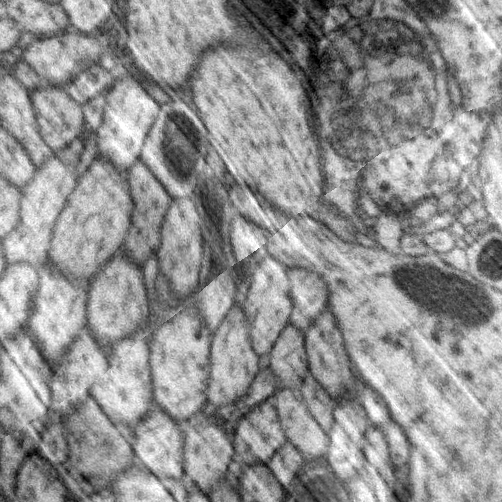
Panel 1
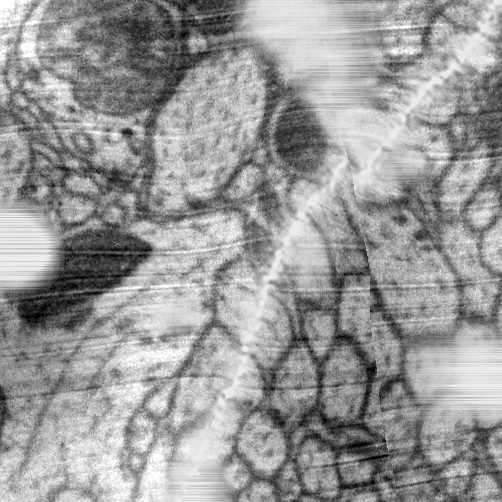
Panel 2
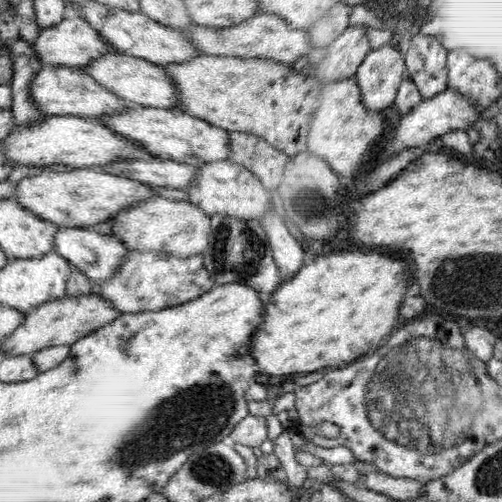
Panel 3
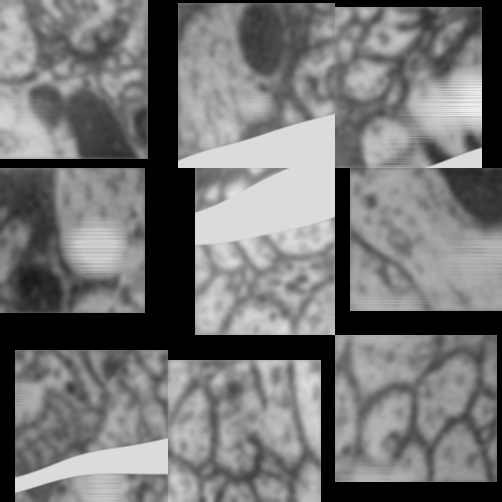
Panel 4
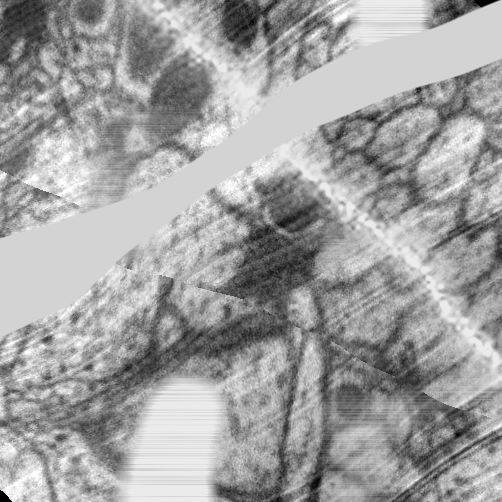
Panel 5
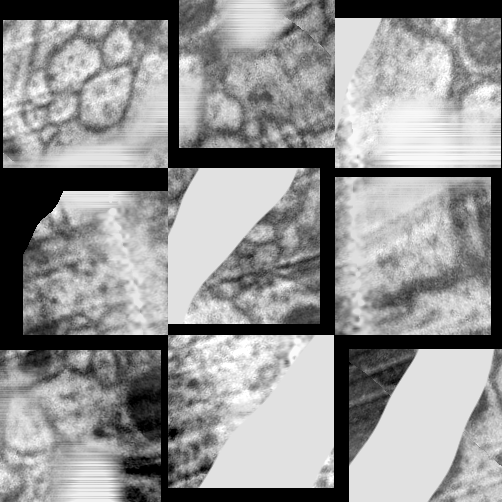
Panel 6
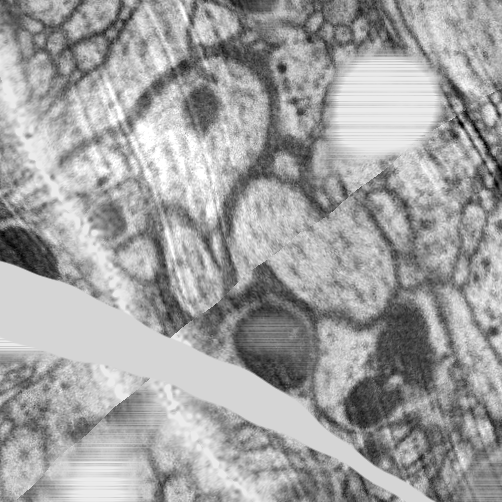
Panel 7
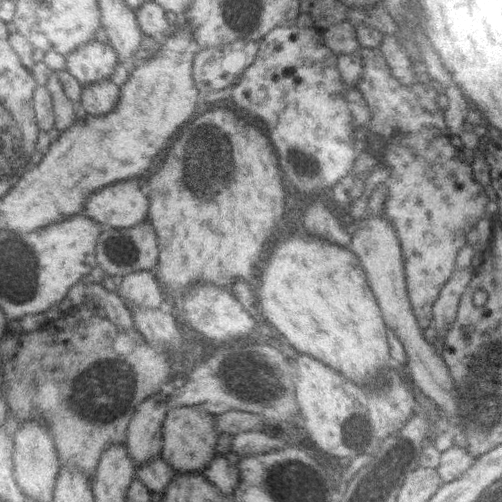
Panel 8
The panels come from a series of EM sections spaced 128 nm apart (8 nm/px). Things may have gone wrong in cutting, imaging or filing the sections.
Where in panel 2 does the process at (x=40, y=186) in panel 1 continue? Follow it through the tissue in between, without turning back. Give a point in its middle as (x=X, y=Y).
(x=458, y=245)

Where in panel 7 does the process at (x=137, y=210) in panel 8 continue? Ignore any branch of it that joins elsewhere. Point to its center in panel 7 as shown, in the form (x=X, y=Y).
(x=87, y=168)

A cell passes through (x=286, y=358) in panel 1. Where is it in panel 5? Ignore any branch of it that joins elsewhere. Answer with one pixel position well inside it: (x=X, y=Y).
(x=355, y=136)

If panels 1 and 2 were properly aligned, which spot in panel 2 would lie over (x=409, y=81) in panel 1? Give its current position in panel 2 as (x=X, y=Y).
(x=62, y=33)

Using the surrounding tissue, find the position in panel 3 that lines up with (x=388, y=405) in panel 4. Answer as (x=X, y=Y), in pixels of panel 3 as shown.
(x=125, y=80)

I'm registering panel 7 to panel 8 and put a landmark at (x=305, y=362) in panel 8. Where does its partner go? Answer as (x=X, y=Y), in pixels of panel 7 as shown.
(x=323, y=344)

